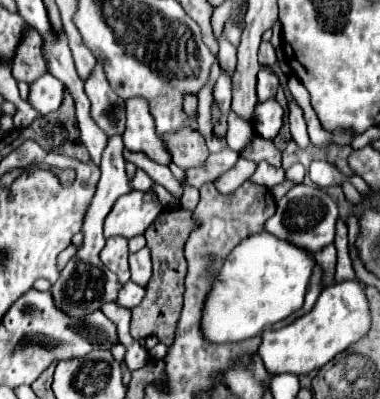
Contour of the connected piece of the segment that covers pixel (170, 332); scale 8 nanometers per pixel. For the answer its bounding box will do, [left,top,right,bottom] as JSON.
[131,207,197,349]

